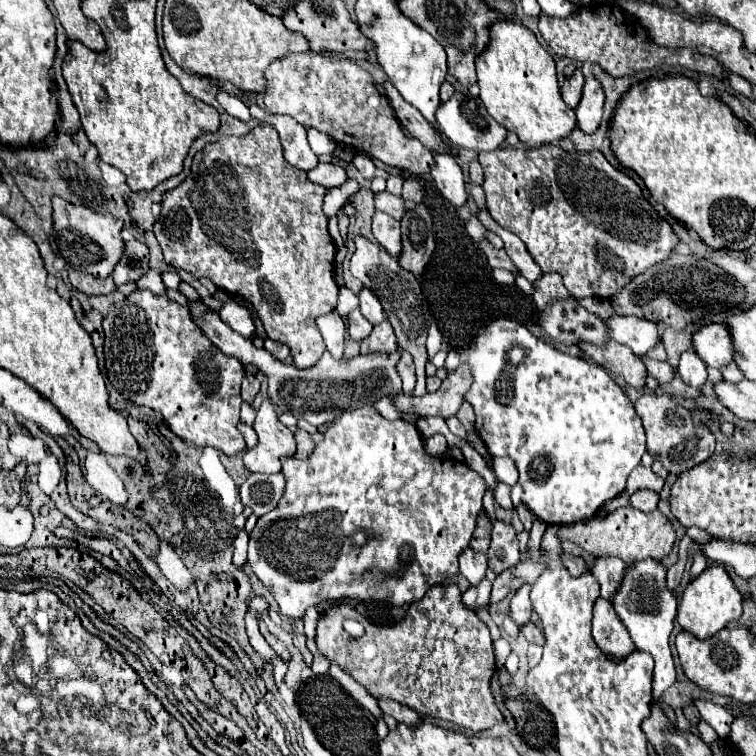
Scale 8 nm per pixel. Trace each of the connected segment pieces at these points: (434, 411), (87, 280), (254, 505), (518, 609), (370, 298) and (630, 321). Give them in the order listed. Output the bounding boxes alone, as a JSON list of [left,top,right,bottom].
[[395,364,473,416],[69,270,115,296],[239,474,285,516],[509,582,533,626],[359,288,385,324],[607,314,661,356]]

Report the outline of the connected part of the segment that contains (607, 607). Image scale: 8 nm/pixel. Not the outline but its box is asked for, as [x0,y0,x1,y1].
[593,598,637,658]

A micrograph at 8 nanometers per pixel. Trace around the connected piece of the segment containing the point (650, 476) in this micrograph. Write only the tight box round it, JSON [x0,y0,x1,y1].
[625,466,665,496]

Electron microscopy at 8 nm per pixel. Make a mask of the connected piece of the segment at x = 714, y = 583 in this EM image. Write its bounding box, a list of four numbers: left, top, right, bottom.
[677,564,743,638]

